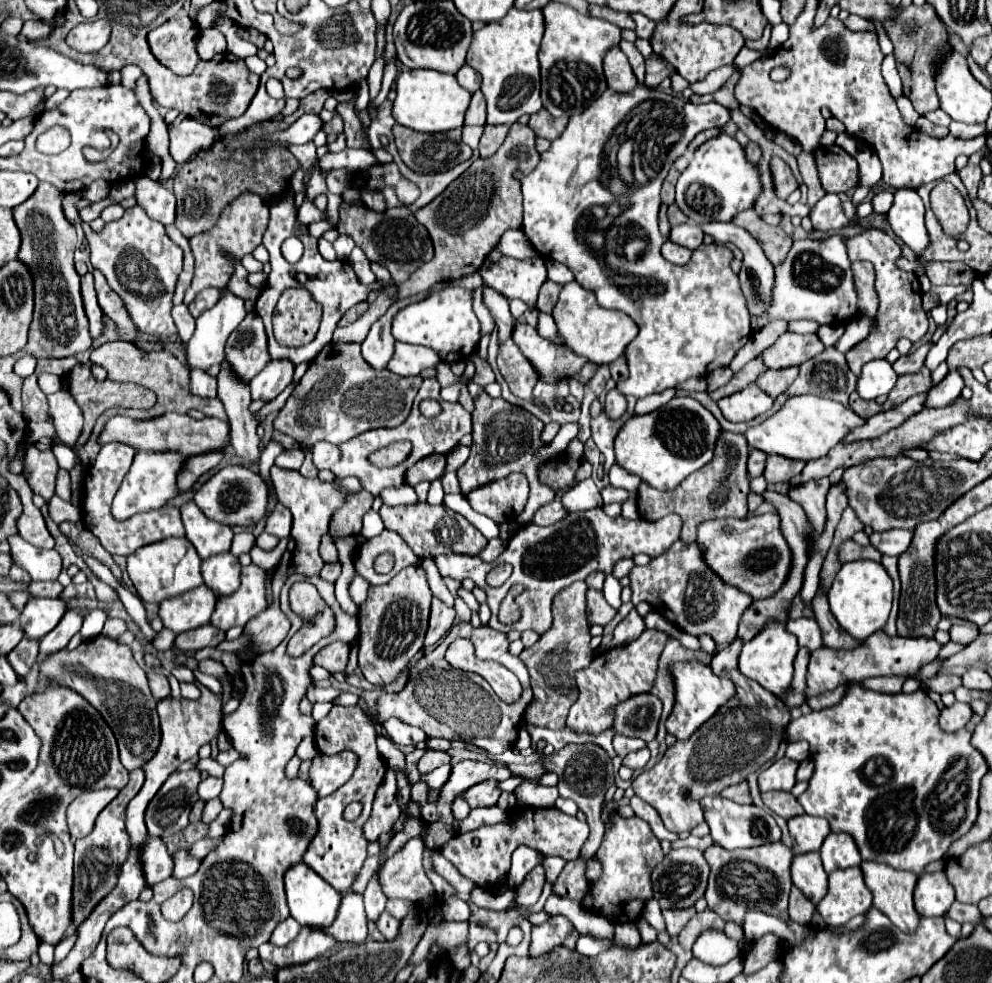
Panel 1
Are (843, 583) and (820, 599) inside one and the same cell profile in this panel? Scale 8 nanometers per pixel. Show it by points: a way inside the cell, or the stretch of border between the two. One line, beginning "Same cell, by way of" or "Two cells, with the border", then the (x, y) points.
Two cells, with the border (825, 593), (827, 606), (829, 606), (831, 614), (836, 618), (838, 625), (847, 634), (854, 637), (854, 639), (862, 640), (863, 642)

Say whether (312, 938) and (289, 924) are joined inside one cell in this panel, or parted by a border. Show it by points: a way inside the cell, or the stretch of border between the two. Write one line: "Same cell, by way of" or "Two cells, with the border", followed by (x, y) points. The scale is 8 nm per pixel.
Two cells, with the border (270, 940), (272, 943), (274, 943), (274, 945), (277, 945), (278, 947), (285, 947), (288, 943), (294, 941), (294, 939), (298, 936), (301, 927)

